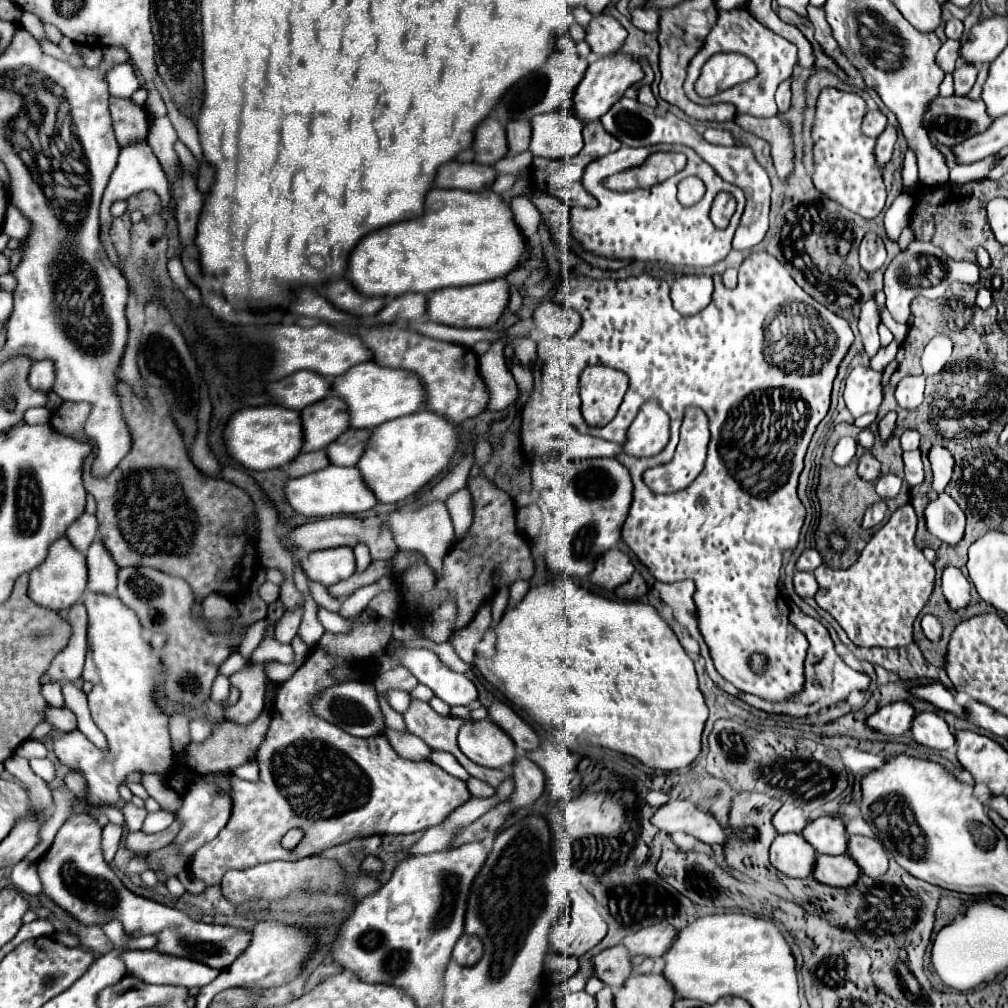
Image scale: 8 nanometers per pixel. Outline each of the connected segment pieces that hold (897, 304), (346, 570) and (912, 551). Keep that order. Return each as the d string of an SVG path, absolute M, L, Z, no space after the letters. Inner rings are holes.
M918 239L910 241L910 245L908 245L904 251L900 251L900 253L892 259L892 263L886 267L886 273L884 273L886 307L888 307L890 315L892 315L892 319L894 319L896 323L906 323L906 321L908 321L908 315L910 315L910 303L912 303L914 297L922 295L922 297L938 299L938 297L944 295L944 291L950 287L950 283L954 283L954 281L948 279L948 275L950 275L950 277L952 277L952 275L966 275L966 269L948 269L948 267L972 267L972 265L970 265L970 263L952 261L950 257L946 257L946 255L942 253L942 249L938 249L938 247L930 245L930 243L922 243L922 241L918 241Z
M334 547L334 549L322 549L314 551L302 557L302 569L312 581L322 583L324 587L330 587L342 579L348 579L354 569L354 553L350 547Z
M904 505L892 513L888 523L884 523L868 541L858 561L848 569L832 569L828 565L820 565L814 569L814 577L818 581L818 591L814 595L816 603L828 611L838 625L846 631L848 639L858 647L906 647L912 639L912 623L916 621L922 607L928 603L928 597L934 589L934 565L922 555L922 551L914 545L916 533L916 513L912 505Z

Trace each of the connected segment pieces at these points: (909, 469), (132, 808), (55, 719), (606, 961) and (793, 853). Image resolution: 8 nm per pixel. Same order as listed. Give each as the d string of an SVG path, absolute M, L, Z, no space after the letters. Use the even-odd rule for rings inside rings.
M919 449L903 452L904 473L910 487L916 487L924 481L924 465L922 465L921 452Z
M126 801L124 807L122 807L122 813L126 817L126 829L128 831L140 831L142 829L142 821L144 821L148 811L136 807L132 801Z
M48 707L46 721L50 721L56 729L68 733L76 729L76 715L68 707Z
M616 945L616 947L602 951L600 955L592 959L592 963L596 967L596 975L608 987L616 987L616 989L624 985L624 981L632 975L632 969L634 969L632 957L624 945Z
M796 833L778 835L770 847L770 863L788 877L808 877L812 873L814 859L816 851L812 851L812 845Z

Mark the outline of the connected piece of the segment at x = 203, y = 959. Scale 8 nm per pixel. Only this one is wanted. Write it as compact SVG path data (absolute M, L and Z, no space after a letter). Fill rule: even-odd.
M88 813L70 815L70 819L60 827L52 847L38 861L36 871L44 885L44 895L48 895L56 905L72 913L78 921L86 925L102 925L112 919L112 911L122 911L124 931L130 937L158 935L166 929L166 953L190 957L200 963L206 963L214 969L226 969L240 957L240 951L246 949L252 941L252 933L228 925L206 925L192 921L184 911L166 907L162 903L144 899L130 893L110 865L102 857L102 827Z

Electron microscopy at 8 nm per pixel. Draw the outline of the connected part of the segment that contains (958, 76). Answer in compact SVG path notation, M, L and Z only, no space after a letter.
M962 63L958 69L954 69L952 77L954 77L954 95L956 97L964 97L964 95L968 95L972 85L976 83L978 69L974 65Z

